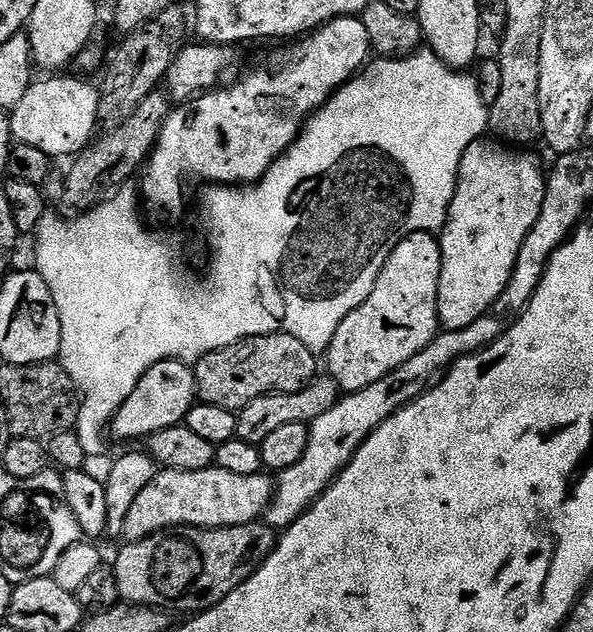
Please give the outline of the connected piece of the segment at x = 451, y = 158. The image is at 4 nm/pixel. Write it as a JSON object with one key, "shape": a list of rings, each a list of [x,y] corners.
{"shape":[[[418,50],[412,56],[400,58],[377,58],[366,63],[365,67],[348,80],[342,88],[325,103],[319,111],[314,112],[305,122],[297,141],[276,160],[267,170],[267,174],[256,184],[248,186],[209,186],[201,196],[201,220],[205,223],[205,232],[213,243],[213,265],[205,277],[196,276],[185,265],[185,252],[181,249],[181,240],[173,232],[152,232],[141,221],[137,213],[139,196],[129,186],[122,187],[109,199],[93,208],[82,211],[74,220],[60,220],[53,214],[46,214],[39,222],[35,233],[37,239],[36,271],[40,272],[43,282],[51,290],[51,298],[55,298],[55,306],[59,310],[61,323],[61,354],[59,363],[65,367],[67,374],[75,382],[81,409],[75,429],[79,442],[83,442],[86,457],[101,456],[105,452],[105,444],[101,435],[112,425],[113,415],[127,402],[127,398],[137,389],[141,376],[164,360],[184,360],[196,362],[220,348],[239,343],[246,336],[266,336],[272,332],[291,334],[291,338],[299,338],[303,346],[307,346],[314,354],[326,351],[335,334],[339,330],[339,322],[351,314],[371,294],[375,286],[375,278],[383,270],[391,250],[399,246],[403,238],[416,232],[440,233],[445,227],[445,219],[457,189],[457,175],[463,154],[471,142],[482,139],[489,126],[489,109],[479,94],[477,77],[466,74],[456,68],[449,68],[436,54],[428,50]]]}

